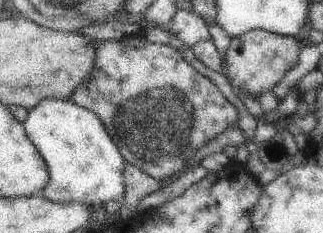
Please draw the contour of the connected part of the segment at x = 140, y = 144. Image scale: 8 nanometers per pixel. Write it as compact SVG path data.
M142 33L120 39L94 41L91 46L95 48L91 76L73 90L68 101L95 112L126 164L140 168L151 178L163 180L183 170L196 152L239 120L237 108L223 96L221 90L189 65L182 53L168 44L151 43Z

